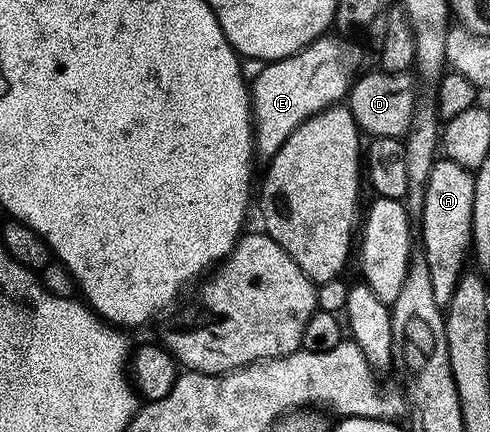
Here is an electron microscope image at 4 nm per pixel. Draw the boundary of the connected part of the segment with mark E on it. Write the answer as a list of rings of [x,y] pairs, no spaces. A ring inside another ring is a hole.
[[[325,34],[313,40],[306,51],[296,52],[281,60],[269,60],[250,84],[250,103],[252,105],[252,123],[254,125],[254,152],[264,162],[271,161],[272,155],[279,150],[294,134],[302,122],[324,108],[339,105],[348,95],[350,75],[348,64],[344,61],[344,48],[332,37]],[[308,55],[312,57],[308,60]],[[308,68],[316,72],[319,68],[328,68],[328,76],[311,76]]]

